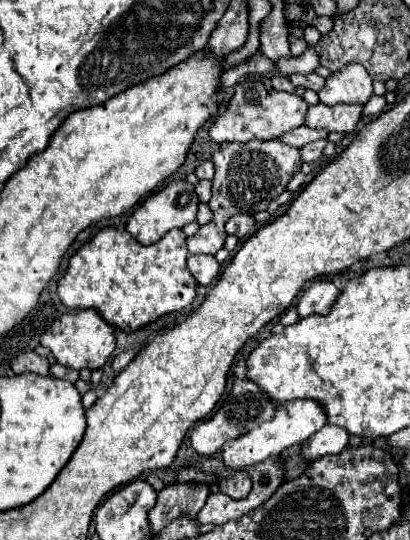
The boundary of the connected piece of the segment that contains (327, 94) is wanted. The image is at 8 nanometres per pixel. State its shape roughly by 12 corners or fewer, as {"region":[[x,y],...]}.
{"region":[[361,65],[333,73],[319,91],[323,105],[359,103],[373,95]]}

